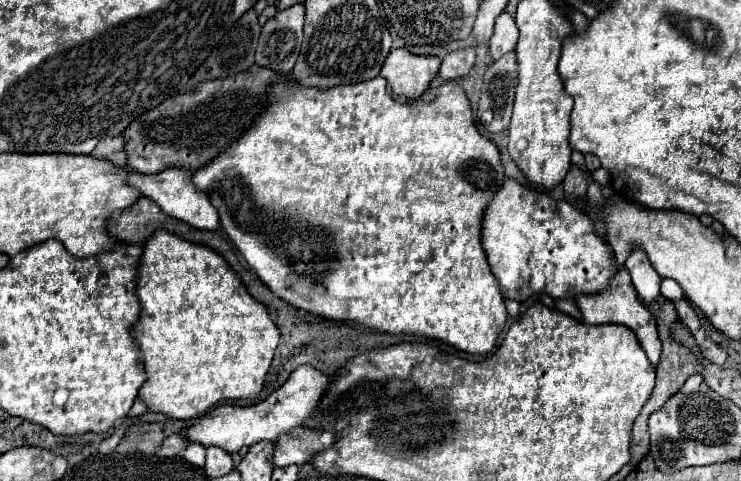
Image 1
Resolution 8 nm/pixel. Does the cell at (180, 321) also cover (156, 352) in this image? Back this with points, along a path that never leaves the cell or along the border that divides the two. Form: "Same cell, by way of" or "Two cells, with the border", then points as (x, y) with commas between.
Same cell, by way of (176, 345), (165, 344), (155, 346)

